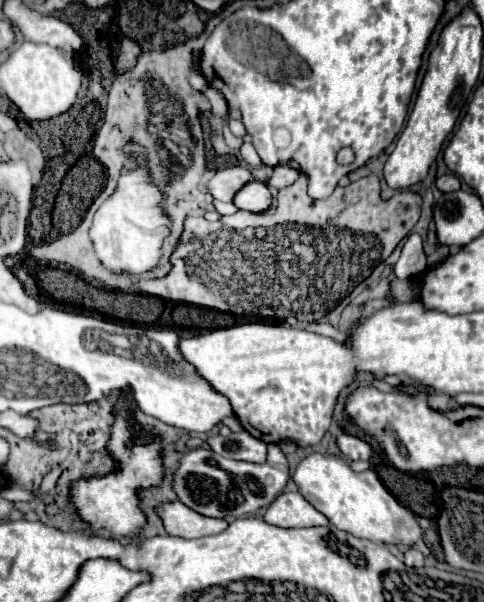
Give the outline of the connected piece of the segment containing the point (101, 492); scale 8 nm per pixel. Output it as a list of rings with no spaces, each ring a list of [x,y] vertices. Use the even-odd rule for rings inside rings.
[[[121,400],[121,404],[115,410],[115,424],[113,424],[113,434],[111,440],[107,444],[107,450],[113,454],[115,464],[119,466],[119,470],[115,474],[103,476],[103,478],[91,478],[91,480],[81,480],[77,484],[73,484],[71,488],[71,496],[73,496],[73,504],[77,508],[77,514],[81,520],[89,522],[93,528],[93,534],[103,536],[103,538],[117,538],[123,544],[133,540],[133,532],[143,528],[145,518],[139,510],[139,500],[135,494],[135,488],[147,488],[153,486],[161,480],[163,474],[163,464],[161,464],[161,442],[155,440],[149,446],[139,446],[131,440],[131,432],[129,432],[129,400]],[[133,444],[133,446],[127,446]]]

